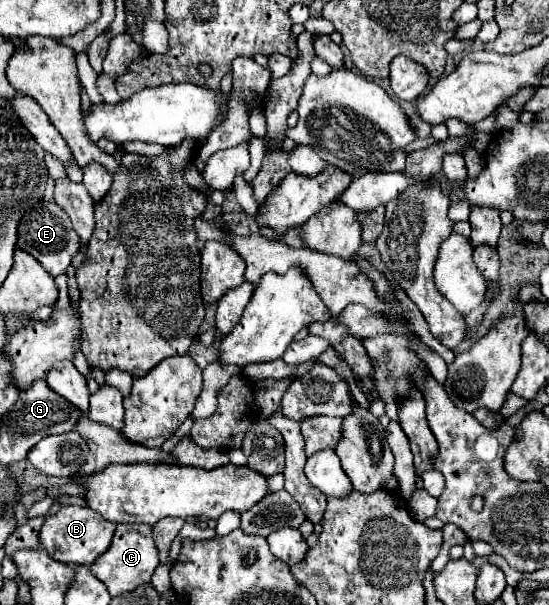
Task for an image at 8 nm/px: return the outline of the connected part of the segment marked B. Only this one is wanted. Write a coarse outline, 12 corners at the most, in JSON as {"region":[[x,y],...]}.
{"region":[[86,507],[48,515],[40,545],[66,565],[92,565],[116,525]]}

